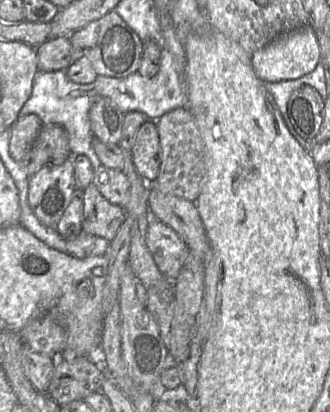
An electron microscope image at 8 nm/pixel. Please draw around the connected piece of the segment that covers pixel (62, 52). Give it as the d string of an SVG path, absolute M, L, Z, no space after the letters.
M69 37L51 38L36 48L38 71L66 70L72 63Z

